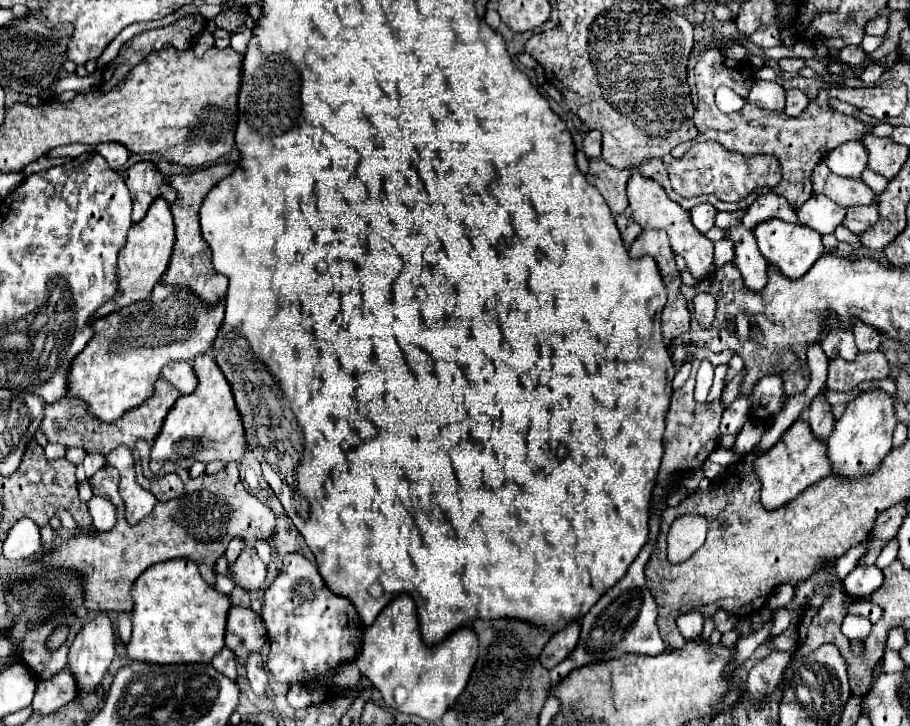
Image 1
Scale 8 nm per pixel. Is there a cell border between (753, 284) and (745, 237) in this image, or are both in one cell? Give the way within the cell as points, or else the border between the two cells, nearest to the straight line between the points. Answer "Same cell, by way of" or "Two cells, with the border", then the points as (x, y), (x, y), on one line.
Same cell, by way of (753, 263), (750, 247)

